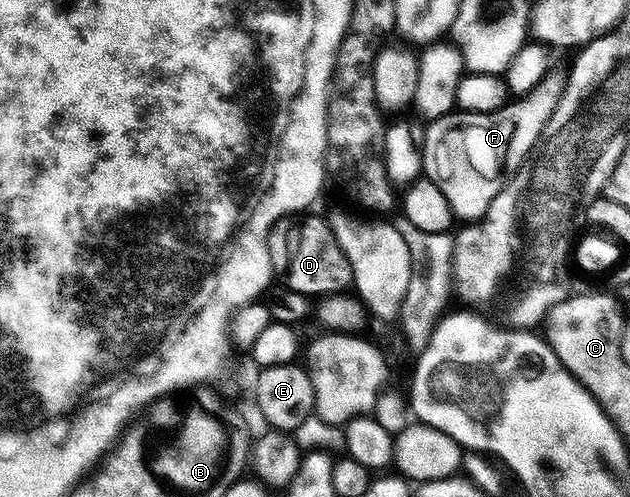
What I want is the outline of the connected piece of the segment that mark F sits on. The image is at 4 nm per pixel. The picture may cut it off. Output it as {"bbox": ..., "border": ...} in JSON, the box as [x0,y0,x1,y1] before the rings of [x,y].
{"bbox":[420,68,565,220],"border":[[[552,68],[545,78],[534,84],[530,93],[519,95],[496,110],[485,114],[460,110],[433,118],[425,125],[428,127],[422,130],[420,143],[423,177],[442,188],[442,196],[446,196],[457,219],[479,220],[484,217],[486,208],[490,208],[490,200],[494,200],[504,187],[506,175],[524,163],[538,136],[542,136],[542,128],[546,128],[554,108],[558,108],[565,81],[565,71]]]}

